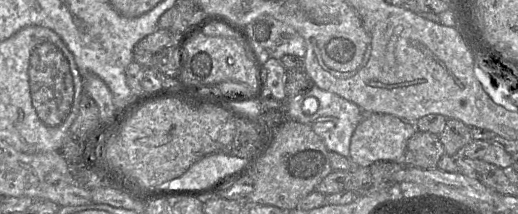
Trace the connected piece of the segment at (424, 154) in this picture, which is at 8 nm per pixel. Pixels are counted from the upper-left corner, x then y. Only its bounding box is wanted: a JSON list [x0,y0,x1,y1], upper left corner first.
[403,131,445,169]

